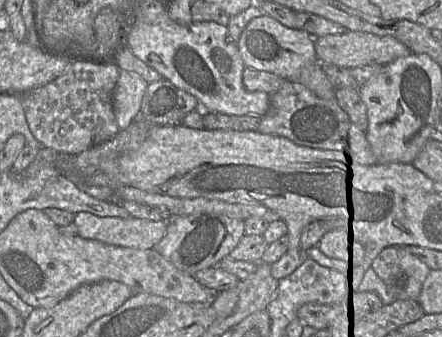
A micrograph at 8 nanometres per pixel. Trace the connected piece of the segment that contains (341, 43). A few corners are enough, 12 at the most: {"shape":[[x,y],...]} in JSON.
{"shape":[[347,30],[314,38],[322,65],[384,66],[412,53],[394,37]]}

